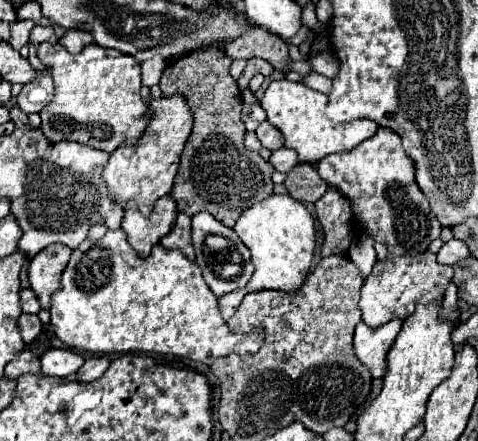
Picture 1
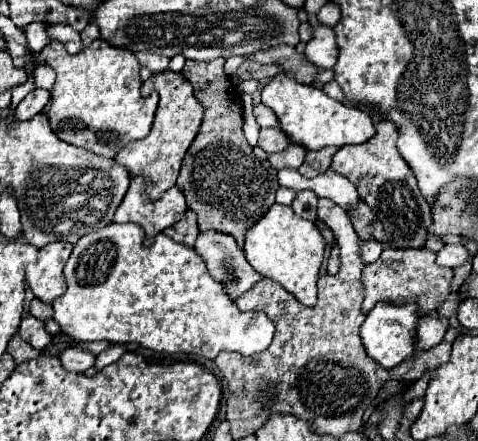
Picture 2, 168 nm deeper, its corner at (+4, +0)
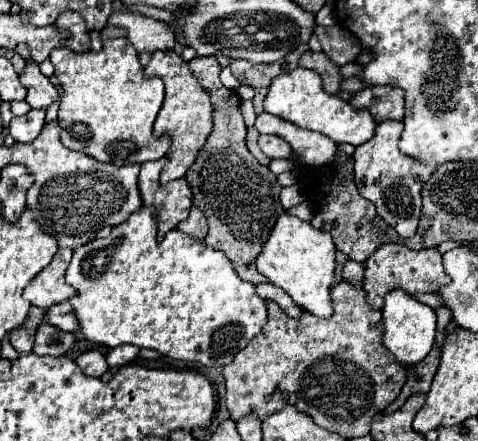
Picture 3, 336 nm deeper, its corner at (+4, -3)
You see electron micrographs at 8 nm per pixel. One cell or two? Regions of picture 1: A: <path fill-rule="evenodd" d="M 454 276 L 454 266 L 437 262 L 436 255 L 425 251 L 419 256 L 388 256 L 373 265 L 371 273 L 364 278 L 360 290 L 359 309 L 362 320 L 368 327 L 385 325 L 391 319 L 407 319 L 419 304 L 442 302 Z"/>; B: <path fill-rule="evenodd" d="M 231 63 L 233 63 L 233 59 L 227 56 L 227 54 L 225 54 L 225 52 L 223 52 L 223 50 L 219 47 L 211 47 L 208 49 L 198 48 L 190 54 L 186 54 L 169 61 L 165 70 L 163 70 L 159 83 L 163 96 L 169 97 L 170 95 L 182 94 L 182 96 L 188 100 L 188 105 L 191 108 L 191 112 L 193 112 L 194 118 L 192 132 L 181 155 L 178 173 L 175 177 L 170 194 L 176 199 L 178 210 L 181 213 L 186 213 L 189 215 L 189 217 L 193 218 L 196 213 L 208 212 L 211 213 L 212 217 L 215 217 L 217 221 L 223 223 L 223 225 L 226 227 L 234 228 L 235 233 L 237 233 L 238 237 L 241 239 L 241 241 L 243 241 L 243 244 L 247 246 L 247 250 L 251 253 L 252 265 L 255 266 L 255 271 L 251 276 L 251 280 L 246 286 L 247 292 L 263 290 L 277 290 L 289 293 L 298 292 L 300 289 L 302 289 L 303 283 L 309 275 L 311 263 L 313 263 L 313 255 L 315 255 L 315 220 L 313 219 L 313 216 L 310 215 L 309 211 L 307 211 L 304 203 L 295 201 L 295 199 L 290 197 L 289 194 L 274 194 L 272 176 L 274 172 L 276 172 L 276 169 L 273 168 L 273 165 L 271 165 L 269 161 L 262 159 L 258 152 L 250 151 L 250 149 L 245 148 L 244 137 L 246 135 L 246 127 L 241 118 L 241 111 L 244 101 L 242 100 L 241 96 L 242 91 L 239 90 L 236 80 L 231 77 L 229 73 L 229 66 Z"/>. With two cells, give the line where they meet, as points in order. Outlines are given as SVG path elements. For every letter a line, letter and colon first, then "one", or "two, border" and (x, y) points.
A: one
B: two, border (274, 194), (247, 208), (235, 221), (234, 228)

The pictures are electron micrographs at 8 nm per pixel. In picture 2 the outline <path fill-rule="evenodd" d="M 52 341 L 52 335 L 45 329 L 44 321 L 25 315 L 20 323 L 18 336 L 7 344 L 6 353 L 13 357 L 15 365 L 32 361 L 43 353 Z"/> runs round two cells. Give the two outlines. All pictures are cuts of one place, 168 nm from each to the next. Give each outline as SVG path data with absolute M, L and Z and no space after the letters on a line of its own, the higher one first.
M31 314L22 318L18 336L41 353L48 348L50 341L52 341L52 335L46 331L44 321L33 317Z
M14 336L7 344L6 353L9 353L13 357L15 365L20 365L21 363L37 358L41 352L33 349L20 336Z

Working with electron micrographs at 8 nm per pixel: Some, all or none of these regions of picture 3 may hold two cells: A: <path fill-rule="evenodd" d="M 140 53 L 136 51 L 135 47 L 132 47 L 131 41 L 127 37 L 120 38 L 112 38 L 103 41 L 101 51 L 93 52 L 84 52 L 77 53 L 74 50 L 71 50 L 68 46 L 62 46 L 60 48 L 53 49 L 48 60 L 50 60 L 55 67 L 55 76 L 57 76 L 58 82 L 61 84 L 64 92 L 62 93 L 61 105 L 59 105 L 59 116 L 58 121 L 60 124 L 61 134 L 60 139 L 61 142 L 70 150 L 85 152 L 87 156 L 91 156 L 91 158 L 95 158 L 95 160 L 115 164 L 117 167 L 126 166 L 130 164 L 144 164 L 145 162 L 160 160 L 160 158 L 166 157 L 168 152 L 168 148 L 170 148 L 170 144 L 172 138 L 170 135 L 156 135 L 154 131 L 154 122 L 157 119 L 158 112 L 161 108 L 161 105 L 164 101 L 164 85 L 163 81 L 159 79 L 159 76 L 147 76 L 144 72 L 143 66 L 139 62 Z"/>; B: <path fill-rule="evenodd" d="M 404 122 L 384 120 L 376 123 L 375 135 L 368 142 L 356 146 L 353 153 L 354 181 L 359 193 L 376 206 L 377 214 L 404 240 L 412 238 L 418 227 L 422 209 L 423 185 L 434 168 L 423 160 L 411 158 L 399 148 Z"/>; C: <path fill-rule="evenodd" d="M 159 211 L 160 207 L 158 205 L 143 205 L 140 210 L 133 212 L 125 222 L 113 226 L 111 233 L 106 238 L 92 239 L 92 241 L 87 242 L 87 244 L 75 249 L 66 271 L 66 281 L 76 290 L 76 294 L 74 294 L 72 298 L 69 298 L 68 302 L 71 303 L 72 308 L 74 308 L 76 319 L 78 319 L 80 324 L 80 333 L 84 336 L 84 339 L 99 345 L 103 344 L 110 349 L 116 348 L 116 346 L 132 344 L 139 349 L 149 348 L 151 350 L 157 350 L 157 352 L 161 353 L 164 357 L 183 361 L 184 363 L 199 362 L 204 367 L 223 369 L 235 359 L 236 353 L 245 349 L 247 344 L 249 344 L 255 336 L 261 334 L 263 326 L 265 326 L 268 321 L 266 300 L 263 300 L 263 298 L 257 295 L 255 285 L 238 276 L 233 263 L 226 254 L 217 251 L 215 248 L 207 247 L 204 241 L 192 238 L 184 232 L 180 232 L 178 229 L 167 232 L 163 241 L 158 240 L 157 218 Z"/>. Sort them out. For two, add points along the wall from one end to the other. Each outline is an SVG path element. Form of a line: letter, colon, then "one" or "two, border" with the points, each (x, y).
A: one
B: one
C: one

